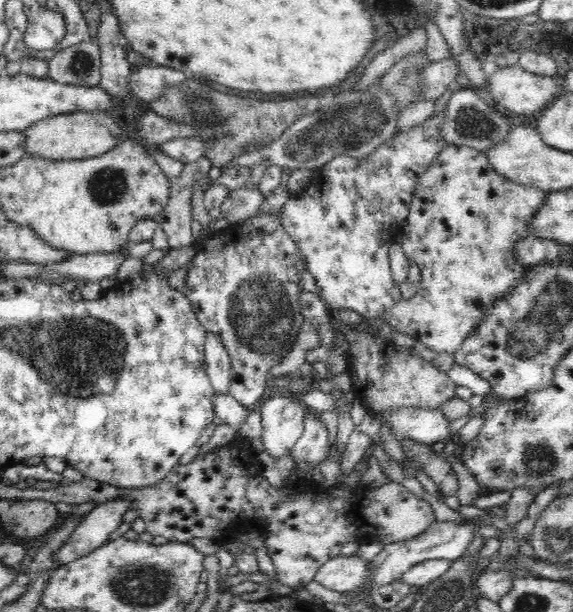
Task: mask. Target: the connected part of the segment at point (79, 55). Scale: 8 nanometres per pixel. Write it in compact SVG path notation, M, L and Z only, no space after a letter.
M91 40L60 49L47 61L47 77L56 82L72 86L96 86L101 80L100 47Z

